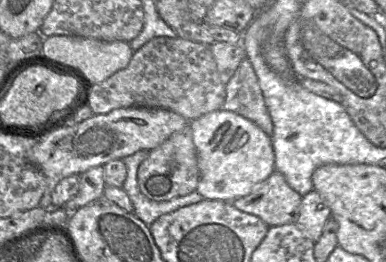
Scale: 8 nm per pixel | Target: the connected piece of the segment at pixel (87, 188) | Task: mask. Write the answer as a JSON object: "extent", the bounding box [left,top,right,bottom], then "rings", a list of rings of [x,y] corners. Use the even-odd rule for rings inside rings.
{"extent":[63,167,106,213],"rings":[[[92,167],[79,175],[79,190],[63,208],[73,213],[79,208],[103,198],[106,183],[104,180],[104,167]]]}

